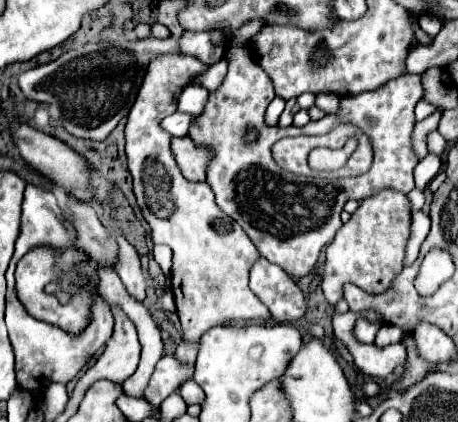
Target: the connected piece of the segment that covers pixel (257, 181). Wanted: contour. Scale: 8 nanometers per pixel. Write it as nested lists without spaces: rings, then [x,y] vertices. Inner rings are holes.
[[[239,46],[239,48],[229,48],[227,76],[215,92],[209,92],[209,100],[207,100],[203,112],[199,116],[193,116],[191,126],[189,126],[189,136],[197,144],[207,144],[215,150],[215,158],[207,170],[207,184],[215,192],[219,208],[245,230],[245,234],[253,240],[253,244],[257,246],[261,256],[265,256],[269,262],[281,266],[289,276],[299,278],[299,276],[305,276],[311,272],[311,268],[315,266],[315,262],[319,258],[319,252],[335,238],[337,230],[341,228],[339,214],[341,214],[347,200],[367,198],[367,196],[379,192],[381,188],[397,188],[405,194],[409,194],[415,188],[413,168],[417,166],[419,156],[413,150],[413,138],[411,138],[413,128],[415,128],[413,110],[415,110],[415,104],[419,100],[423,100],[423,94],[425,94],[425,88],[423,88],[421,76],[419,74],[403,74],[403,76],[383,84],[379,90],[341,98],[341,106],[335,114],[327,114],[325,118],[321,118],[317,122],[309,122],[303,128],[267,126],[265,112],[271,100],[276,96],[273,83],[269,80],[269,76],[261,70],[261,66],[257,66],[257,60],[249,54],[249,50],[245,46]],[[339,124],[353,124],[353,126],[361,128],[363,134],[369,138],[371,148],[373,148],[373,164],[365,174],[355,176],[355,178],[337,178],[337,180],[333,180],[333,178],[307,178],[307,176],[285,172],[273,160],[271,146],[277,140],[281,140],[285,136],[301,136],[301,134],[323,136],[323,134],[329,134],[331,130],[335,130]],[[249,126],[259,130],[259,140],[253,144],[243,142],[243,134]]]

